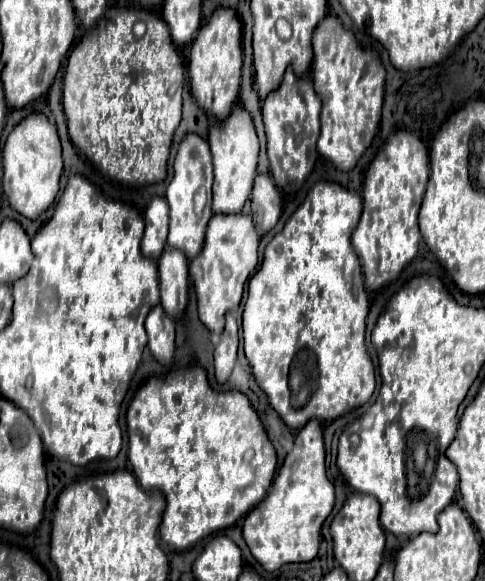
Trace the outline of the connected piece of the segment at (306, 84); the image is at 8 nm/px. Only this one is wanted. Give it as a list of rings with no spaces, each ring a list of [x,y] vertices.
[[[292,68],[286,70],[284,80],[276,92],[272,92],[262,104],[264,128],[266,128],[266,152],[270,160],[270,172],[276,186],[282,192],[298,190],[316,162],[316,140],[320,134],[320,98],[312,88],[312,80],[296,78]]]

